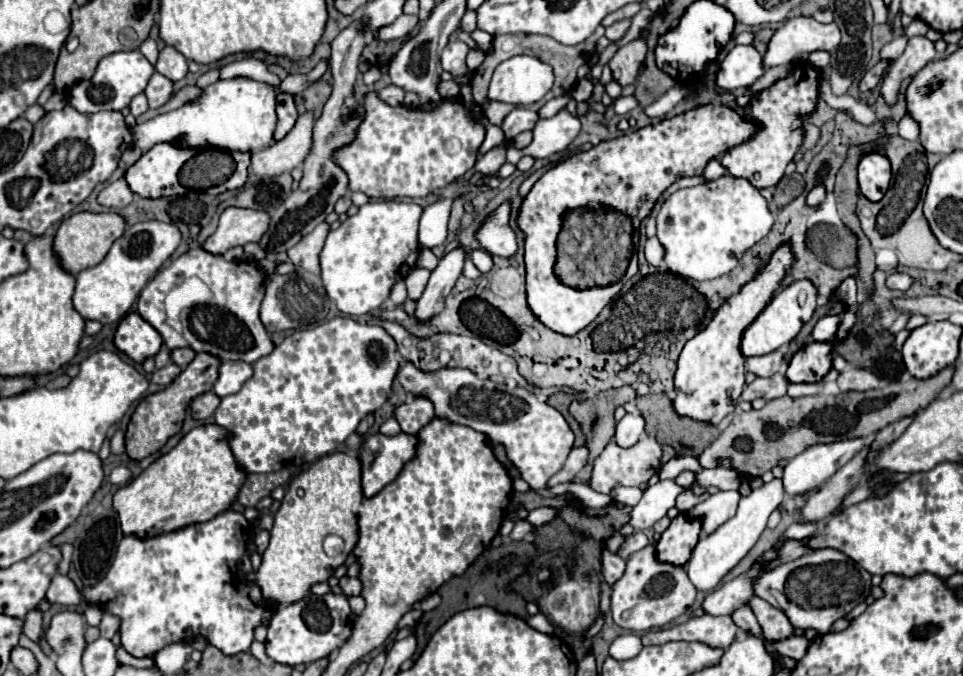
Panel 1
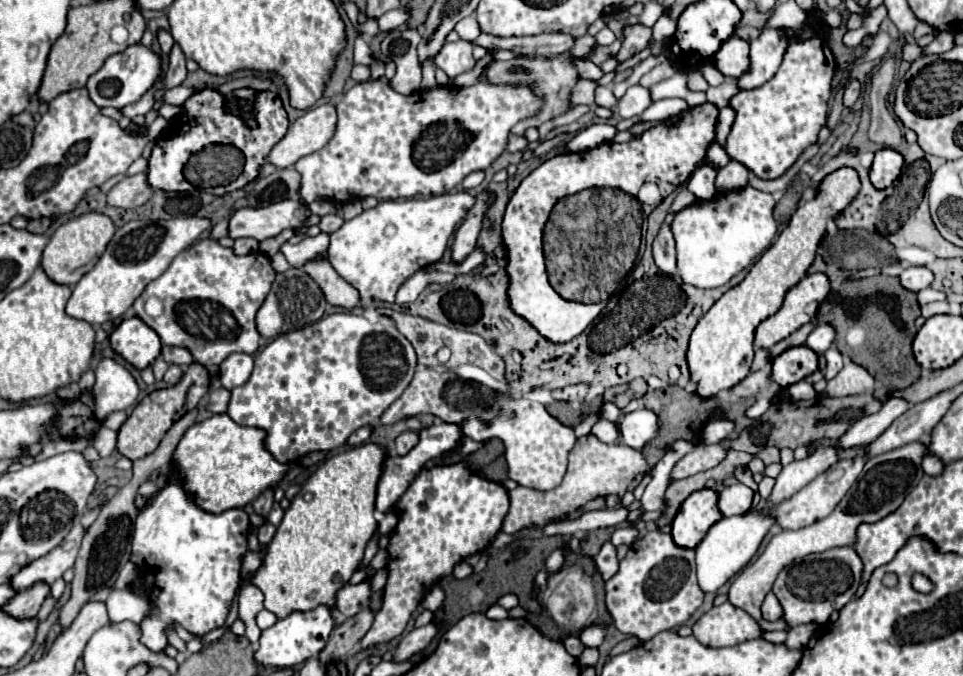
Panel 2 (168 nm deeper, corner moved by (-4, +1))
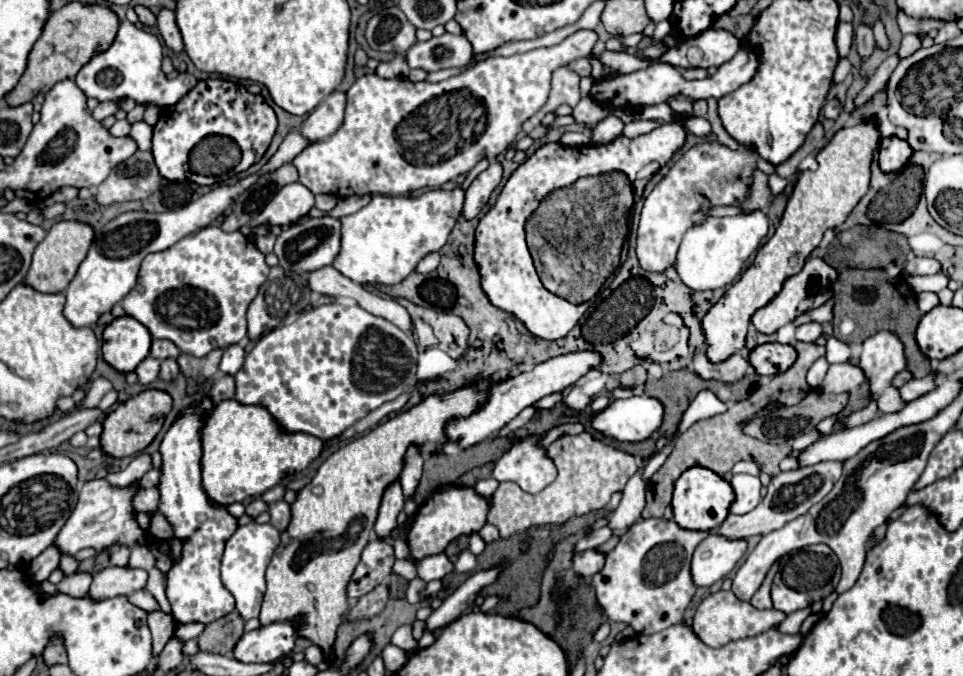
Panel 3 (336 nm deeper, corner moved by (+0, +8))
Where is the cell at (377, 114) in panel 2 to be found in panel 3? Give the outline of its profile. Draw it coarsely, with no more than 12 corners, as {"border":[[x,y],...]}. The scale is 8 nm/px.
{"border":[[598,34],[436,84],[364,74],[312,194],[440,188],[516,140]]}

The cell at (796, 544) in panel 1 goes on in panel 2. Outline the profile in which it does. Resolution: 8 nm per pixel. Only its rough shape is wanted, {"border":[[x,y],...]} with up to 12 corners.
{"border":[[922,441],[868,459],[826,519],[782,531],[738,573],[730,603],[765,631],[760,605],[794,559],[854,547],[924,477]]}

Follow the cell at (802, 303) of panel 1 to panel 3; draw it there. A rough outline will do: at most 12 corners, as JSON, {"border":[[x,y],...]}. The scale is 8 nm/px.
{"border":[[808,258],[768,306],[752,316],[774,334],[832,296],[838,272]]}

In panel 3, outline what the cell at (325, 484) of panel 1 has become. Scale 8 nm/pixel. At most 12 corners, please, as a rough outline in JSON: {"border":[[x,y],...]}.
{"border":[[490,386],[430,396],[332,452],[266,570],[260,622],[334,656],[346,584],[408,444]]}

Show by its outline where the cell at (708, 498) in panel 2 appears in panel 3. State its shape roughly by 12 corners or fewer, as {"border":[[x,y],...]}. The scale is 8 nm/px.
{"border":[[708,468],[676,482],[674,520],[706,532],[726,520],[734,492]]}

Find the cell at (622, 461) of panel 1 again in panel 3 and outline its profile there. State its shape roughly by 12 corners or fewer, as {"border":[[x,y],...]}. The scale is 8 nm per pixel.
{"border":[[590,432],[550,444],[558,478],[538,494],[502,482],[502,538],[602,510],[638,460]]}

